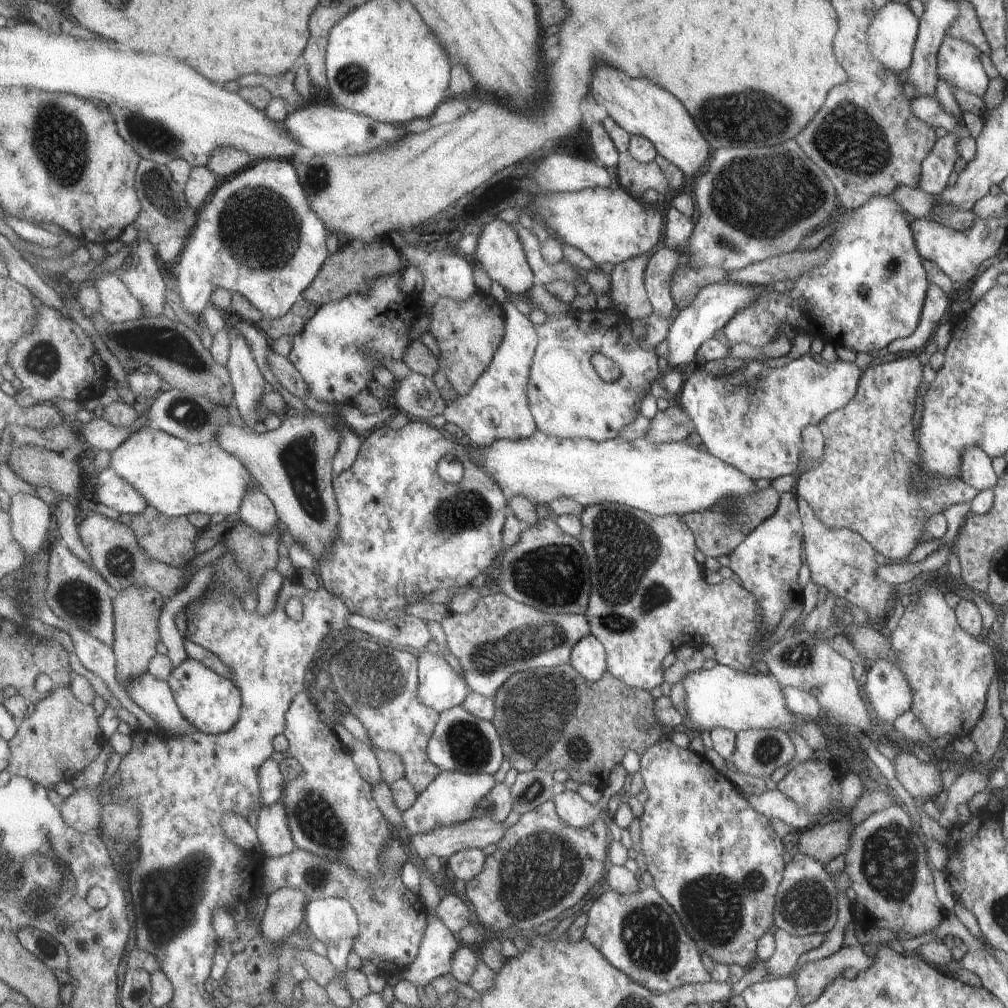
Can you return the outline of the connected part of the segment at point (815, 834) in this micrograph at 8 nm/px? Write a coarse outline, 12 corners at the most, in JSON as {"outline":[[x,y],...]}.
{"outline":[[851,816],[813,824],[797,852],[827,866],[849,850]]}

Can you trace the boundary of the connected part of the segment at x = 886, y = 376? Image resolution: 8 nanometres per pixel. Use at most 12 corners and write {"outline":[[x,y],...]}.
{"outline":[[917,356],[871,364],[817,424],[797,496],[891,562],[931,514],[971,502],[925,484],[911,418]]}

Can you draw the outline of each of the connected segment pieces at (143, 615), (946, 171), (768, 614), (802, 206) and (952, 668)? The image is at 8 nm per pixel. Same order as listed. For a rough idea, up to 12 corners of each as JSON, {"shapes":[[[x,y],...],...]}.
{"shapes":[[[131,586],[115,598],[117,680],[127,686],[159,656],[167,600]],[[937,78],[935,100],[959,118],[923,158],[919,190],[929,196],[947,190],[967,132],[953,90]],[[779,498],[731,550],[729,570],[773,634],[799,596],[803,520]],[[793,140],[713,150],[687,252],[661,248],[649,300],[677,314],[681,262],[729,272],[797,252],[841,210]],[[937,588],[903,608],[889,646],[911,714],[935,740],[985,714],[993,650]]]}

